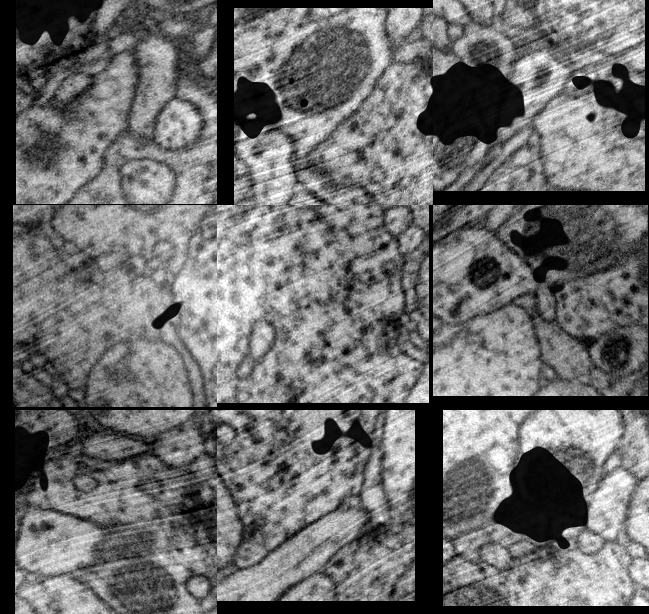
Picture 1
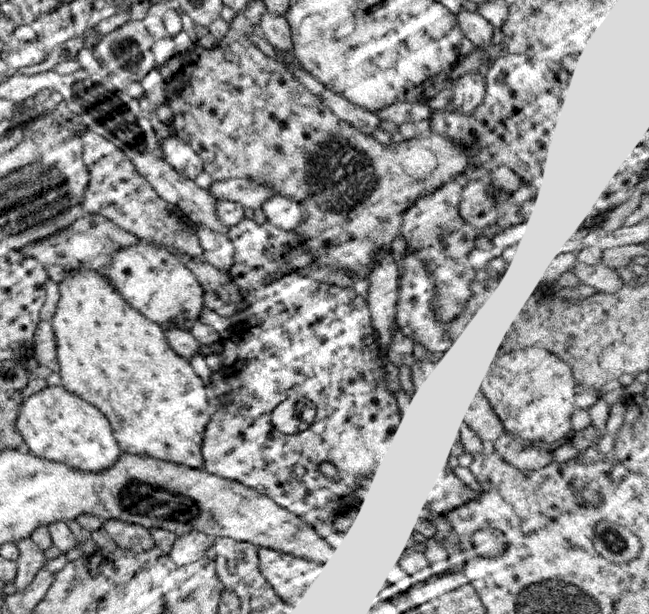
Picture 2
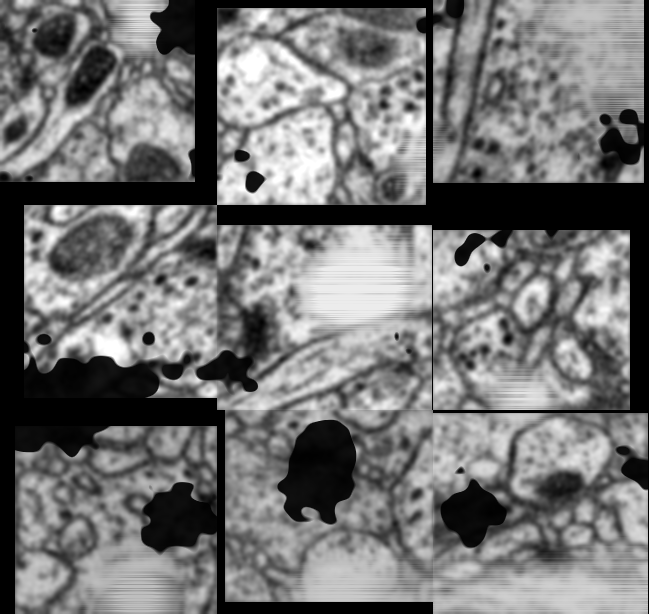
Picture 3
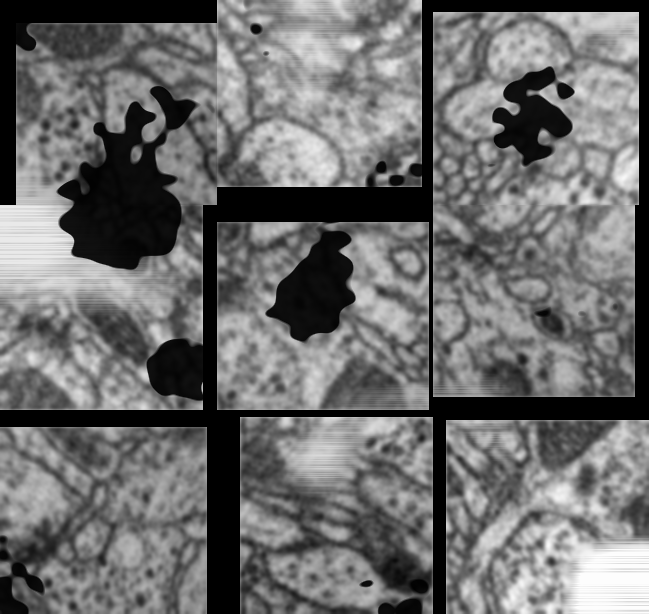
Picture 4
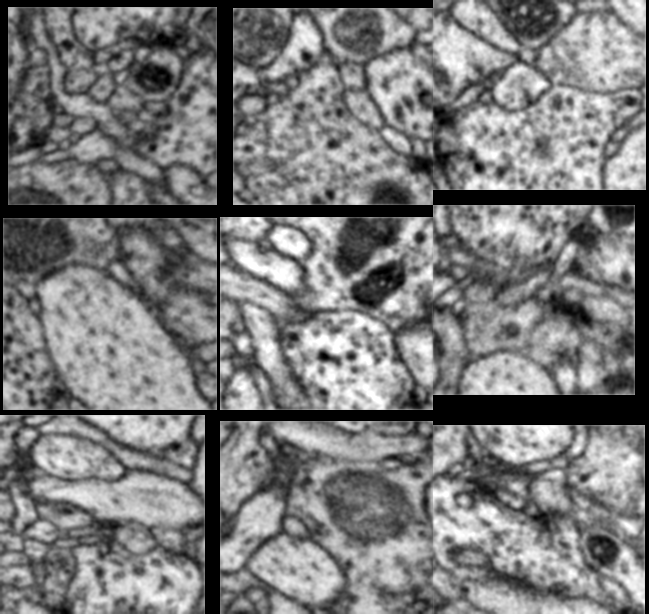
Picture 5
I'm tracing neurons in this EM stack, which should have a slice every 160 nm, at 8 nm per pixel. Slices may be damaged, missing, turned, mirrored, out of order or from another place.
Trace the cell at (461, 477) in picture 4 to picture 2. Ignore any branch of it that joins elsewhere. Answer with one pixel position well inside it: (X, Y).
(219, 253)

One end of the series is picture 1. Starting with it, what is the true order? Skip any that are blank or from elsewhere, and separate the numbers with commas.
1, 3, 2, 4, 5

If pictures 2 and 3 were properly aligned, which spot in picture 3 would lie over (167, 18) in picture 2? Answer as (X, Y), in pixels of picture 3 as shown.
(25, 0)

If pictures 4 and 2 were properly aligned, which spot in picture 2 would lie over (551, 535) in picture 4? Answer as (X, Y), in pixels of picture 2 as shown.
(311, 304)

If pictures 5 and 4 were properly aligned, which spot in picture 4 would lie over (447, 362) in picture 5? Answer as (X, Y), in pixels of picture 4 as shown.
(230, 128)

